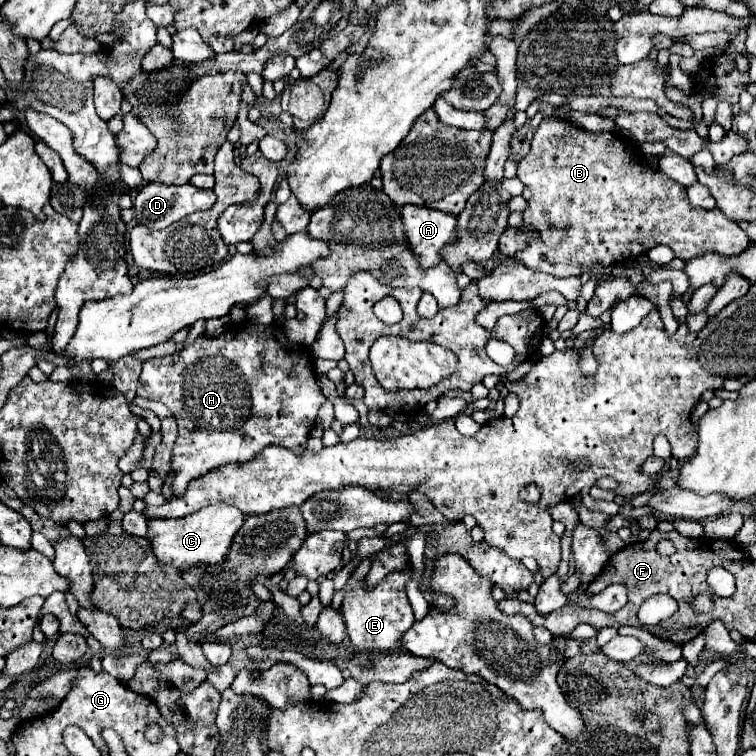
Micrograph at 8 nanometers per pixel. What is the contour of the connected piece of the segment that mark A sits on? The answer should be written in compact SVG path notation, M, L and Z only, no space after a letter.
M406 204L402 208L404 230L414 254L420 256L420 266L430 268L442 262L440 250L456 238L456 216L434 208Z

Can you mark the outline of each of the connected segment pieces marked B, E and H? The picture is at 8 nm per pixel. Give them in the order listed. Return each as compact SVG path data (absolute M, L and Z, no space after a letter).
M544 118L534 134L530 154L518 164L518 178L532 190L532 198L524 210L524 224L534 226L540 234L540 240L520 252L520 260L552 276L580 276L584 268L594 268L596 264L622 264L658 244L668 244L682 260L708 252L736 256L748 248L748 236L734 220L718 208L694 208L682 184L668 178L662 170L650 168L638 144L614 132L588 132L566 122L556 122L556 118Z
M410 570L394 572L386 578L386 582L378 584L374 590L368 590L364 582L358 580L348 582L346 596L340 606L340 614L344 616L346 630L354 646L358 646L360 650L374 650L374 652L400 648L400 636L414 624L414 612L404 592L408 578L410 578Z
M246 320L246 322L240 322L240 324L230 322L220 336L202 334L190 346L186 346L180 352L174 352L174 354L164 356L164 358L146 360L144 366L142 366L142 374L140 374L140 382L138 382L136 394L142 396L142 398L148 398L148 400L158 400L158 402L166 404L170 408L170 412L174 414L176 422L178 422L178 438L176 438L174 448L172 448L172 468L176 472L176 478L174 478L174 484L172 484L172 492L176 492L176 494L182 494L192 478L200 478L202 474L206 474L208 470L212 470L216 466L224 466L224 464L232 464L232 462L248 462L252 456L256 456L268 444L278 444L278 446L284 446L284 448L300 454L306 448L306 440L310 436L312 426L316 424L318 408L326 400L326 396L322 394L322 390L320 390L320 386L316 382L316 372L314 372L314 362L312 362L310 350L306 346L302 346L302 344L290 344L286 340L286 332L284 332L280 322L258 324L254 320Z

